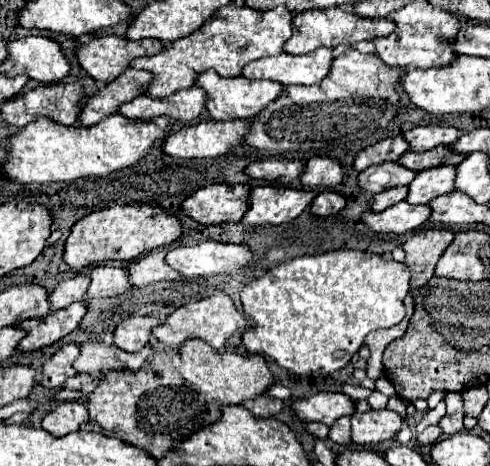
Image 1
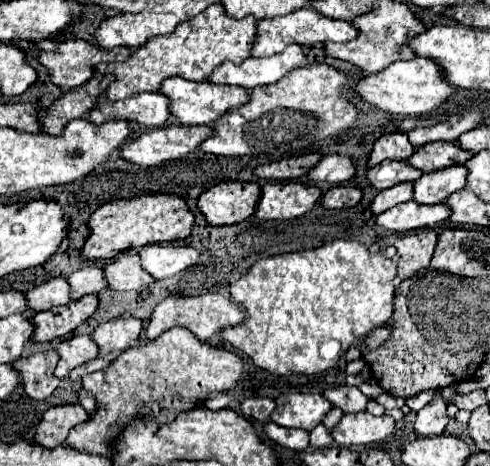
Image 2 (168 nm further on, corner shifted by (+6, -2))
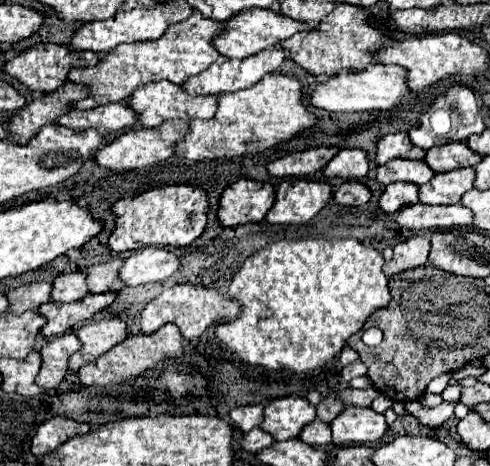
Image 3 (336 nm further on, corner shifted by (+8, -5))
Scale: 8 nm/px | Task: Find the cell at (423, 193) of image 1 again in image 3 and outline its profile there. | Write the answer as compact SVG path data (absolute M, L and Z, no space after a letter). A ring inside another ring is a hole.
M456 169L436 173L426 185L420 185L420 203L428 205L454 205L472 189L474 169Z

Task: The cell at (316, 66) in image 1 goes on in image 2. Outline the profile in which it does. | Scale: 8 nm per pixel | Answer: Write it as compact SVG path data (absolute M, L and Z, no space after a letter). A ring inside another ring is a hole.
M286 46L280 54L254 58L248 56L240 66L232 62L222 62L206 80L212 84L228 84L228 86L242 86L242 88L256 88L264 84L274 84L286 72L306 64L306 56L302 54L300 46Z

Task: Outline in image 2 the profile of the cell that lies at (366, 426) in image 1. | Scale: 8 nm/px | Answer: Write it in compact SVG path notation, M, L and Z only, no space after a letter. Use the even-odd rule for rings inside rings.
M370 412L344 414L338 426L332 430L334 440L340 446L366 446L380 442L394 432L394 418L388 414L372 416Z

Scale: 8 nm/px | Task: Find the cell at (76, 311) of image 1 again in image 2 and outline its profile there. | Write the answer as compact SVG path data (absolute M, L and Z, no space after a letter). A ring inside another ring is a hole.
M88 294L76 302L66 304L66 306L56 306L46 312L38 312L32 318L36 324L32 340L34 342L48 342L48 340L66 336L76 326L80 326L86 318L90 318L96 308L98 308L98 296Z

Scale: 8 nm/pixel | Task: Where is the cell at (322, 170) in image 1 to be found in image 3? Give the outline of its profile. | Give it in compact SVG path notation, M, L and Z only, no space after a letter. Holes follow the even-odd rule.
M342 149L322 171L326 179L360 179L368 173L368 157L362 149Z

